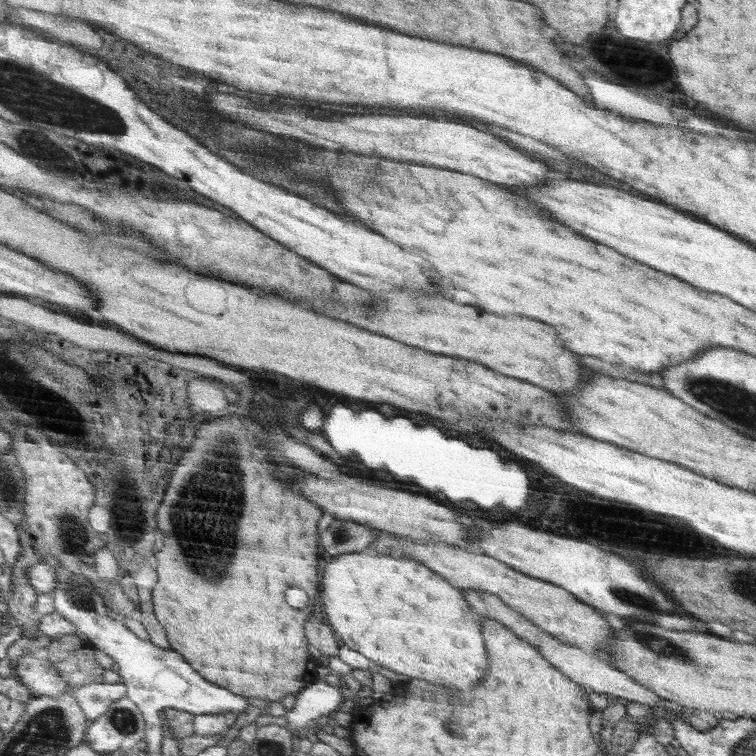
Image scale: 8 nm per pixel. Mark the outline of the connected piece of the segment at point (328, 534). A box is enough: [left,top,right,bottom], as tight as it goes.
[320,517,375,557]

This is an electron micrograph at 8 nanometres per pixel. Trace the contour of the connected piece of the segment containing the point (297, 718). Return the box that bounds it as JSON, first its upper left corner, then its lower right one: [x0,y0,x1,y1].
[285,678,344,733]

